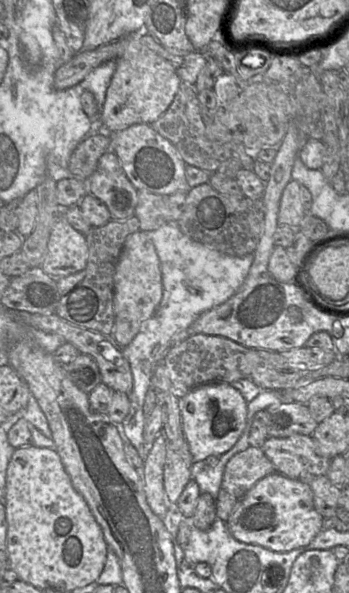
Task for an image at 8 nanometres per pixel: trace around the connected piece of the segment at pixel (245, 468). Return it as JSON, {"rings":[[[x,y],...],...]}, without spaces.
{"rings":[[[250,446],[227,462],[220,491],[215,498],[218,519],[227,522],[245,494],[261,479],[276,473],[263,450]]]}

